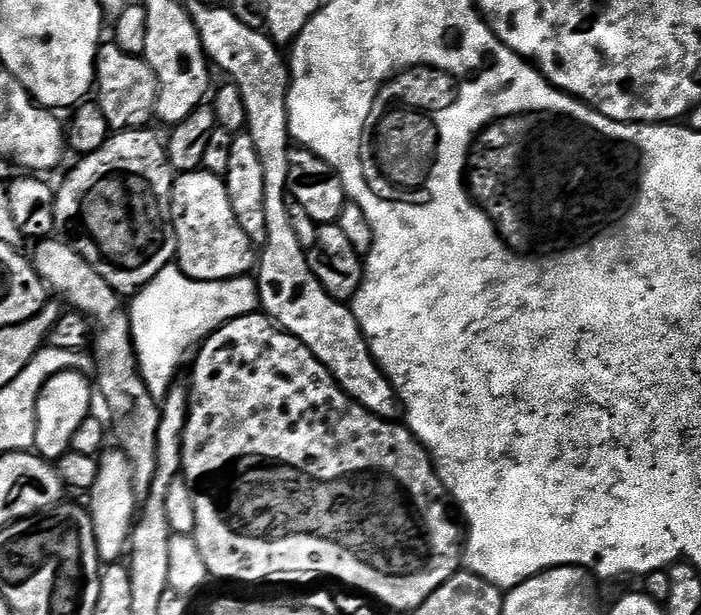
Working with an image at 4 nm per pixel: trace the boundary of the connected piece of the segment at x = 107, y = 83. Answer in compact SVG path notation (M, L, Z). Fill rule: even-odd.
M104 42L96 53L94 96L113 133L129 132L132 128L147 129L156 114L158 82L147 60L122 50L115 42Z

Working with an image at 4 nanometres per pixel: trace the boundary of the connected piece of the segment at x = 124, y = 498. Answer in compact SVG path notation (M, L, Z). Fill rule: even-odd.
M105 451L99 457L98 474L87 497L89 500L86 501L86 507L92 517L98 554L104 564L115 564L127 553L132 538L132 526L138 515L138 497L132 485L130 462L124 452L111 451Z

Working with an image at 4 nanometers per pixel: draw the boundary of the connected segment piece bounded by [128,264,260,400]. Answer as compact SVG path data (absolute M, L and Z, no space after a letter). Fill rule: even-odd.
M171 264L160 270L146 287L135 293L131 300L133 302L128 306L128 313L137 368L151 396L162 400L175 384L177 369L188 350L206 340L226 322L257 311L260 306L260 293L259 283L249 275L236 276L228 280L198 280L186 275L179 265Z

